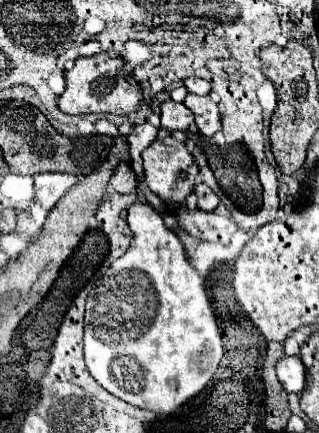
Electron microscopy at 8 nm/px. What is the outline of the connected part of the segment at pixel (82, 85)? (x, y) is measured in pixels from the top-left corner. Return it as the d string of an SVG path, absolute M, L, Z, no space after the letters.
M101 52L91 58L77 58L73 68L65 72L65 92L59 96L59 110L65 114L131 114L143 102L139 82L125 70L121 58L111 58Z

